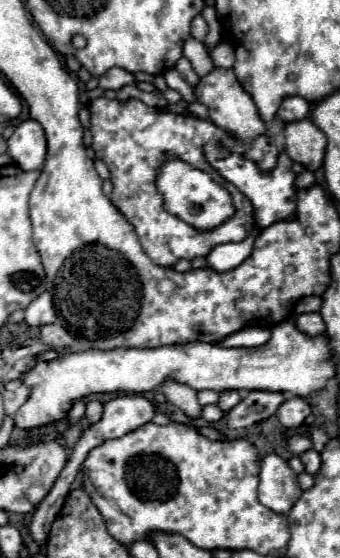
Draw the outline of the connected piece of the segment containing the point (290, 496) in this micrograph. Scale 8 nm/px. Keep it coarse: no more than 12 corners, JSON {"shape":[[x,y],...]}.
{"shape":[[278,454],[262,460],[258,502],[286,516],[302,488]]}

